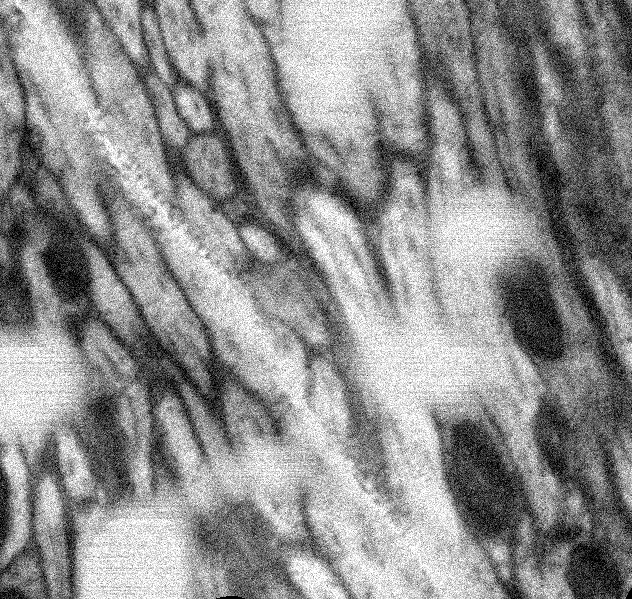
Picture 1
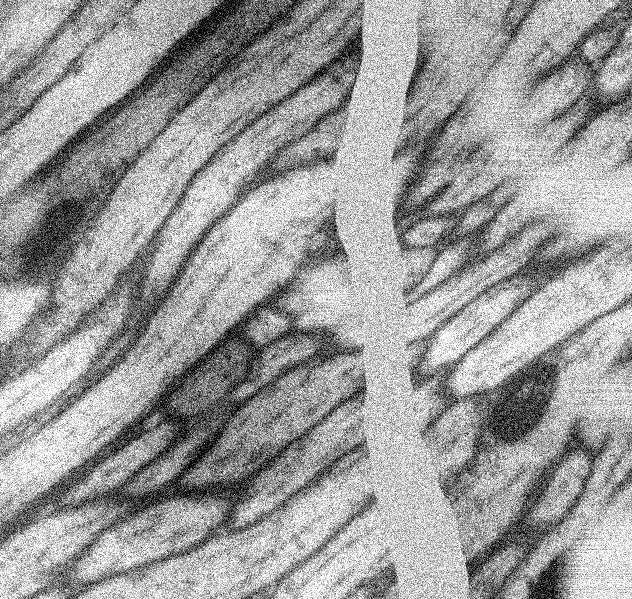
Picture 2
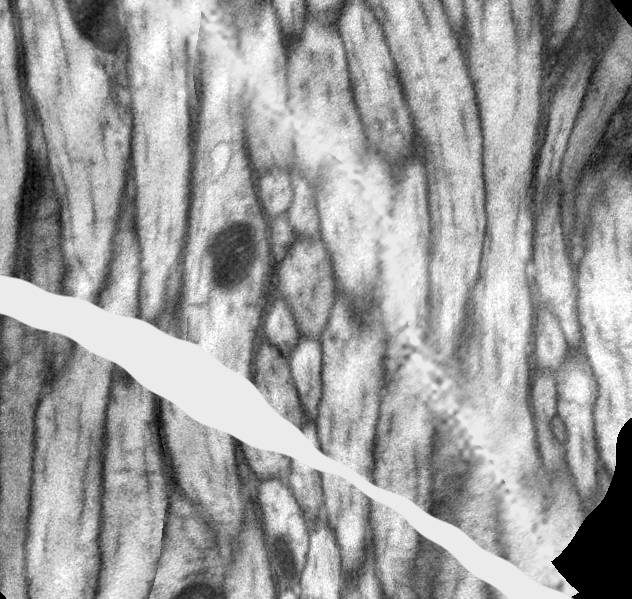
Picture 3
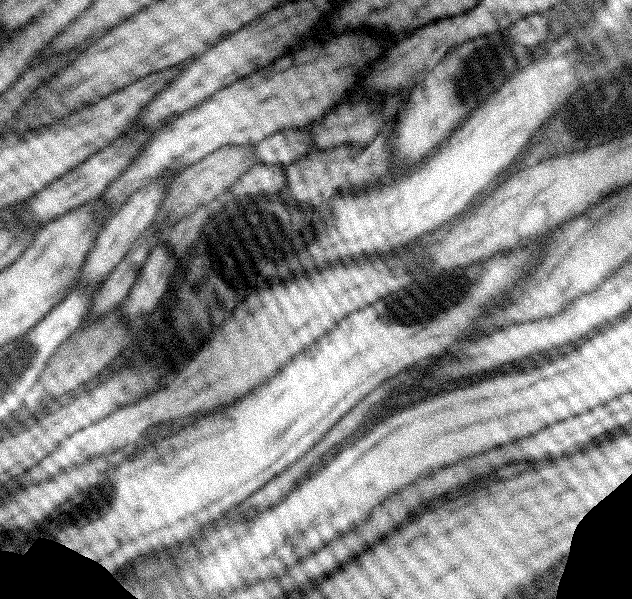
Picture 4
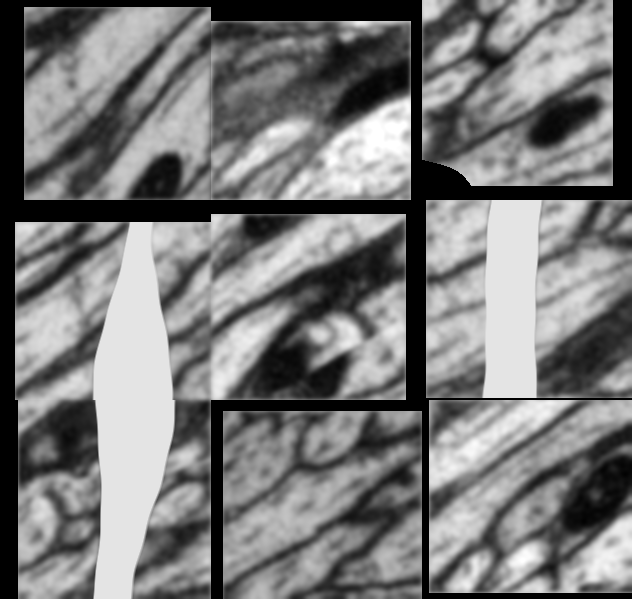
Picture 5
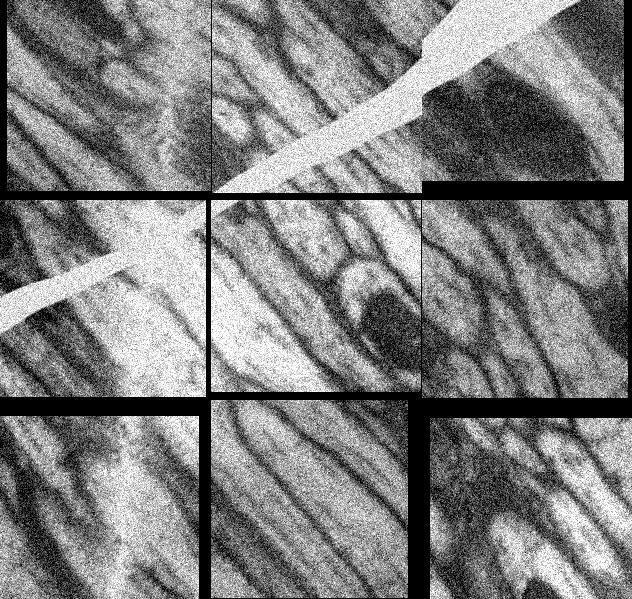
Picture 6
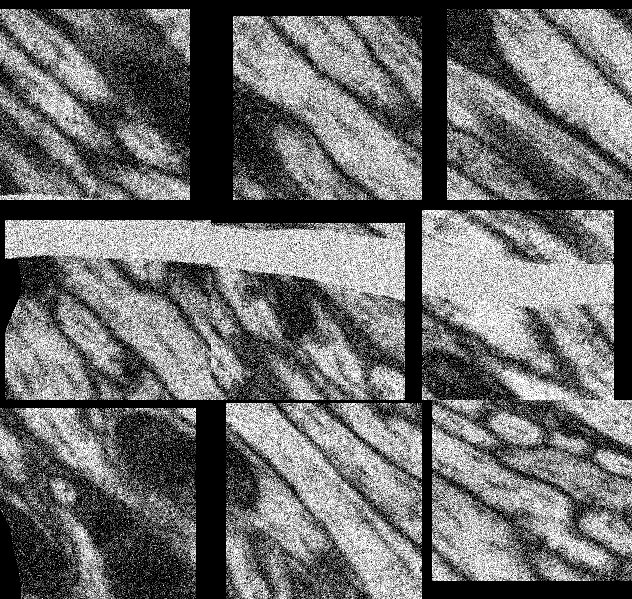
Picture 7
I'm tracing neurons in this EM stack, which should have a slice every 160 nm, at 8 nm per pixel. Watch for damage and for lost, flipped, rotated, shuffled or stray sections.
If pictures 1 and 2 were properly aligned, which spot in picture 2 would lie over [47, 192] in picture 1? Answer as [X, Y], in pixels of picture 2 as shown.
[580, 336]

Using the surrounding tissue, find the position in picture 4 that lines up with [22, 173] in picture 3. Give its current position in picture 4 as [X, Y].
[249, 524]

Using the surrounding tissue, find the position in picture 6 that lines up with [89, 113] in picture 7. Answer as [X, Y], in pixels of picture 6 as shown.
[573, 509]

